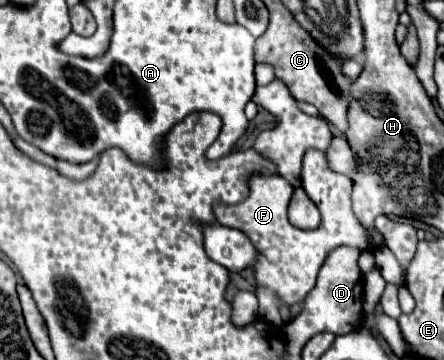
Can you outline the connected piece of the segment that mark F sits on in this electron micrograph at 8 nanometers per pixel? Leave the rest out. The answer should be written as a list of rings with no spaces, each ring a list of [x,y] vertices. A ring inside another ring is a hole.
[[[308,150],[302,168],[302,188],[308,198],[318,206],[322,214],[322,224],[316,230],[300,230],[288,220],[288,202],[292,198],[294,188],[280,176],[264,176],[252,174],[248,178],[250,194],[244,202],[224,204],[214,202],[214,216],[222,226],[238,228],[244,232],[254,244],[258,258],[254,262],[254,278],[256,278],[256,296],[260,298],[260,318],[272,326],[282,326],[278,322],[278,310],[282,304],[292,306],[302,302],[306,294],[314,288],[318,270],[328,256],[328,250],[338,246],[354,246],[358,250],[374,250],[384,242],[378,232],[366,234],[354,212],[350,210],[350,178],[346,174],[332,172],[326,164],[324,152]]]

